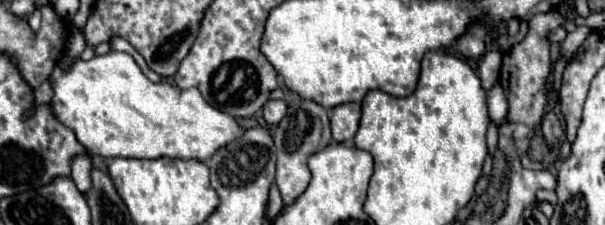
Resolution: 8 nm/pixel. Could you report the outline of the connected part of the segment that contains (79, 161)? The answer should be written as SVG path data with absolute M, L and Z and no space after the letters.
M77 155L71 159L71 179L75 181L75 185L79 187L81 193L85 193L91 187L91 155Z

